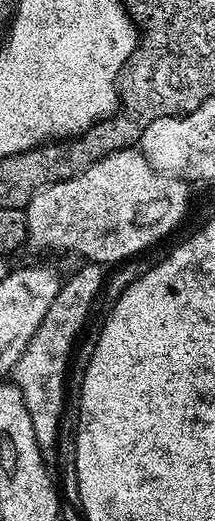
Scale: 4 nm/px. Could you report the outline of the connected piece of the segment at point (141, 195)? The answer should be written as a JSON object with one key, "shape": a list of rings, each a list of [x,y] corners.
{"shape":[[[132,146],[121,148],[119,151],[110,151],[108,155],[102,159],[96,159],[95,162],[87,169],[83,169],[75,177],[64,179],[58,183],[53,183],[49,187],[45,187],[39,193],[35,193],[35,197],[31,197],[29,204],[24,207],[26,221],[25,233],[27,236],[28,246],[31,245],[37,251],[70,251],[73,255],[82,255],[82,260],[90,263],[99,263],[102,265],[120,265],[126,260],[140,256],[145,253],[152,243],[160,241],[164,235],[169,235],[181,223],[181,218],[189,211],[189,187],[190,184],[186,180],[178,179],[176,175],[165,175],[162,171],[157,171],[147,161],[147,157],[140,149],[134,149]]]}

